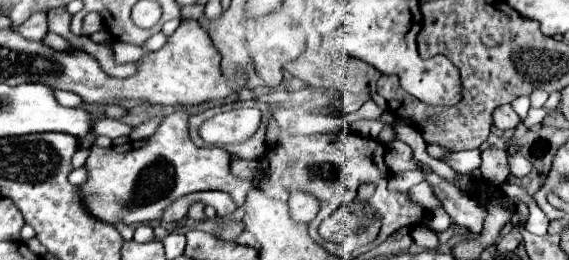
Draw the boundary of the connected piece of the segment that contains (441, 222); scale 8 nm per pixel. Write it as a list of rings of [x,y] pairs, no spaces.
[[[442,208],[430,212],[430,228],[432,228],[432,230],[444,232],[446,228],[450,228],[450,224],[452,224],[452,220],[450,220],[450,216],[448,216]]]

